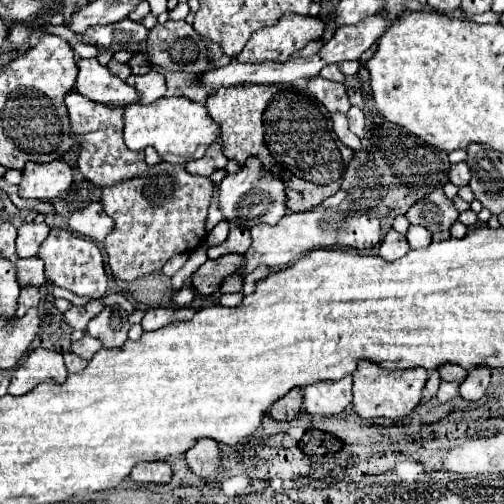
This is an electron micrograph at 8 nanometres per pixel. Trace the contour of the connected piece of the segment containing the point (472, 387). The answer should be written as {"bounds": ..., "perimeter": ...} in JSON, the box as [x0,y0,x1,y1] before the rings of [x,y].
{"bounds":[460,367,490,401],"perimeter":[[[488,367],[470,369],[464,383],[460,383],[460,395],[466,401],[478,401],[486,395],[488,385],[490,385],[490,369]]]}

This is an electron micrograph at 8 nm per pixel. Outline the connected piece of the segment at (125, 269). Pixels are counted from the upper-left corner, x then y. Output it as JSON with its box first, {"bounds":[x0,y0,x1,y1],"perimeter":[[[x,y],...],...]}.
{"bounds":[100,163,214,281],"perimeter":[[[158,163],[154,167],[148,167],[144,173],[140,173],[140,177],[132,177],[128,181],[120,181],[110,187],[104,187],[100,203],[116,223],[114,231],[104,239],[108,265],[114,277],[120,281],[134,281],[138,277],[160,271],[170,257],[178,253],[194,251],[206,237],[204,223],[212,195],[214,195],[214,183],[210,179],[200,175],[190,175],[182,165],[172,165],[172,163]]]}

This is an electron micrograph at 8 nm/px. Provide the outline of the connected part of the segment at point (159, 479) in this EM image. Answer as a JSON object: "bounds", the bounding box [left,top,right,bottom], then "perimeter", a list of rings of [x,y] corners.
{"bounds":[130,461,172,485],"perimeter":[[[154,461],[154,463],[138,463],[130,479],[134,483],[156,483],[156,485],[166,485],[170,483],[172,477],[172,467],[166,461]]]}

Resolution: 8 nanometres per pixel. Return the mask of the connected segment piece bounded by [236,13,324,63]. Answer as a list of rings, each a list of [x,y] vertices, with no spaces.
[[[286,13],[276,25],[272,27],[264,27],[260,31],[256,31],[244,51],[236,57],[240,63],[264,63],[264,61],[278,61],[278,63],[284,63],[290,59],[290,55],[294,51],[300,51],[302,47],[306,47],[306,43],[310,41],[316,41],[322,37],[322,31],[324,31],[324,21],[320,17],[310,17],[310,15],[294,15],[294,13]]]

